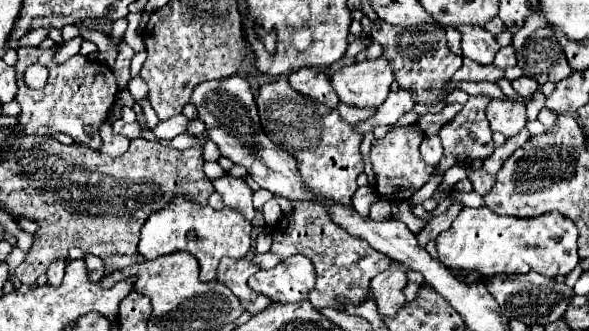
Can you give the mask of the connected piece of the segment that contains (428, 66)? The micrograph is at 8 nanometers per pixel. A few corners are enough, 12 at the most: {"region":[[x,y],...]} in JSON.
{"region":[[371,21],[395,81],[417,105],[445,103],[461,67],[437,23],[393,33]]}

